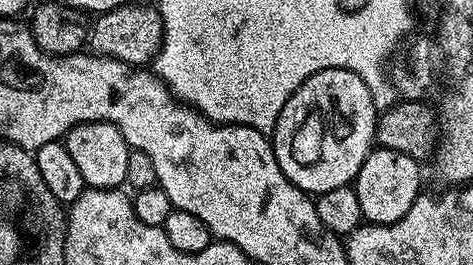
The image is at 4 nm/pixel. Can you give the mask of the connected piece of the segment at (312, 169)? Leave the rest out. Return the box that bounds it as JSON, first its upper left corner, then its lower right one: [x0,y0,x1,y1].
[270,68,377,194]

